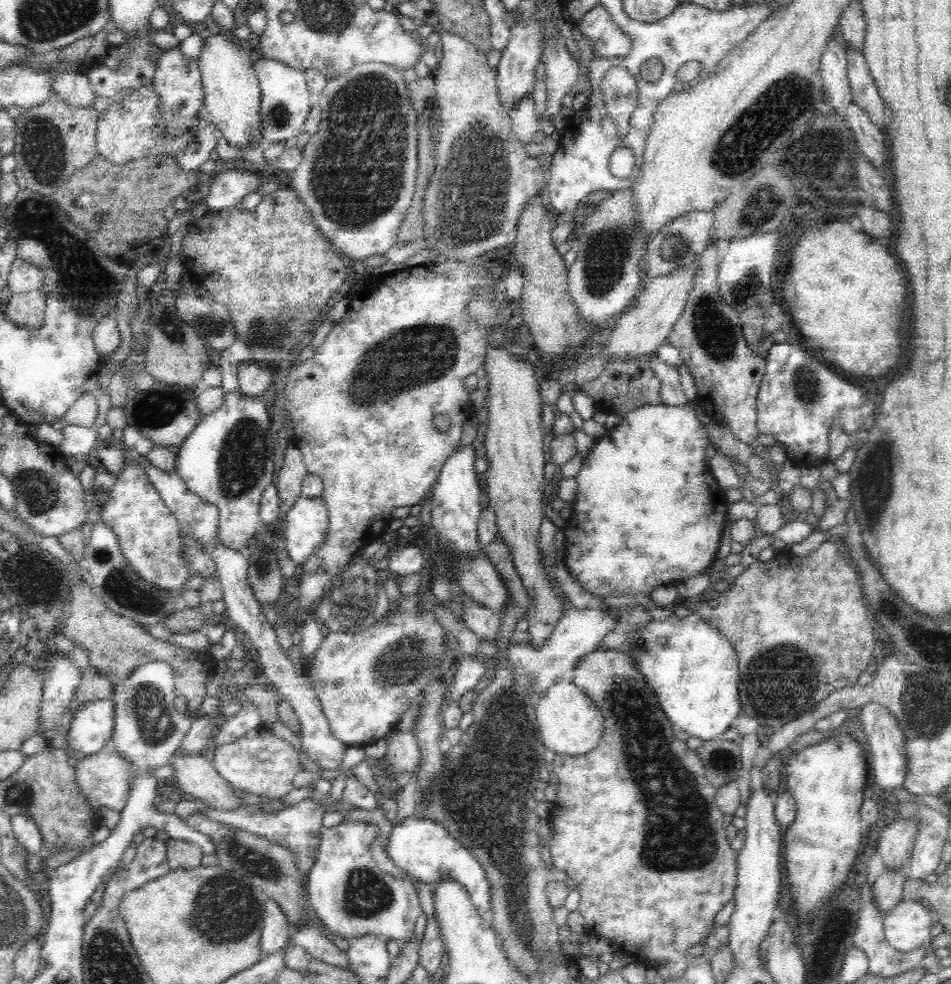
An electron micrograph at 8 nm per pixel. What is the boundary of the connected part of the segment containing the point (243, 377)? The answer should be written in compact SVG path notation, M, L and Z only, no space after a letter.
M254 360L240 362L238 364L238 386L240 386L240 392L244 396L248 396L248 398L264 398L266 390L272 384L270 368L272 366L258 364Z

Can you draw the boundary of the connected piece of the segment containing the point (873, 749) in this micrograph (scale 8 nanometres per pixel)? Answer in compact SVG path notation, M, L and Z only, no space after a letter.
M868 702L862 706L862 712L860 712L860 720L862 720L862 726L864 726L864 732L868 736L868 742L870 742L870 754L872 754L872 760L870 760L870 768L874 770L874 780L878 784L878 788L882 788L884 792L892 794L892 790L900 790L904 788L904 778L908 774L908 756L906 756L906 748L904 748L904 732L896 720L896 716L892 716L882 704L878 702Z

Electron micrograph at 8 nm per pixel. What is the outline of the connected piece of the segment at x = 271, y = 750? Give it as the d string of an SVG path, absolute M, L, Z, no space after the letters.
M264 726L244 734L242 738L238 738L232 744L224 744L220 748L216 746L212 764L214 764L214 770L218 772L218 776L222 776L232 788L250 792L250 794L258 794L258 796L266 794L272 800L276 800L276 798L282 800L288 792L292 792L294 776L298 772L302 772L300 758L298 758L298 752L294 750L294 746L290 746L282 738L270 734L270 730Z

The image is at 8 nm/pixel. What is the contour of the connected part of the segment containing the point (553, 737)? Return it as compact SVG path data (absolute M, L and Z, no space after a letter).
M572 682L572 684L554 684L540 698L536 708L536 720L540 728L540 738L548 748L548 756L584 756L598 748L604 736L604 716L598 706Z

